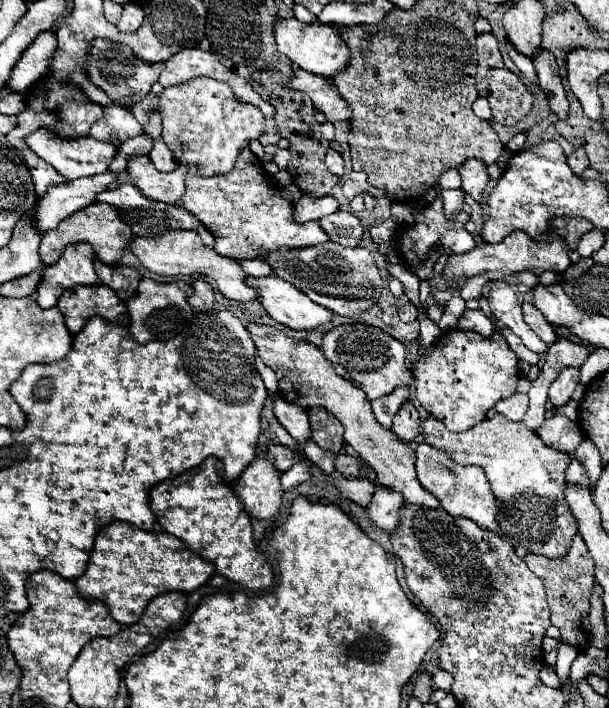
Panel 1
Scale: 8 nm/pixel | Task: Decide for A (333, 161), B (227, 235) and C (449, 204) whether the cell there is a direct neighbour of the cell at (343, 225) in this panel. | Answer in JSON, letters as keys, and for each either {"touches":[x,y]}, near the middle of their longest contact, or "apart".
{"A":"apart","B":{"touches":[324,229]},"C":"apart"}

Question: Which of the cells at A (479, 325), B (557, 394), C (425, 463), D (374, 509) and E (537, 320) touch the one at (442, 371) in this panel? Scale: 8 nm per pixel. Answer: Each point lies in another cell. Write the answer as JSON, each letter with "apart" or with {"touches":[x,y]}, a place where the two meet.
{"A":{"touches":[476,333]},"B":"apart","C":"apart","D":"apart","E":"apart"}

